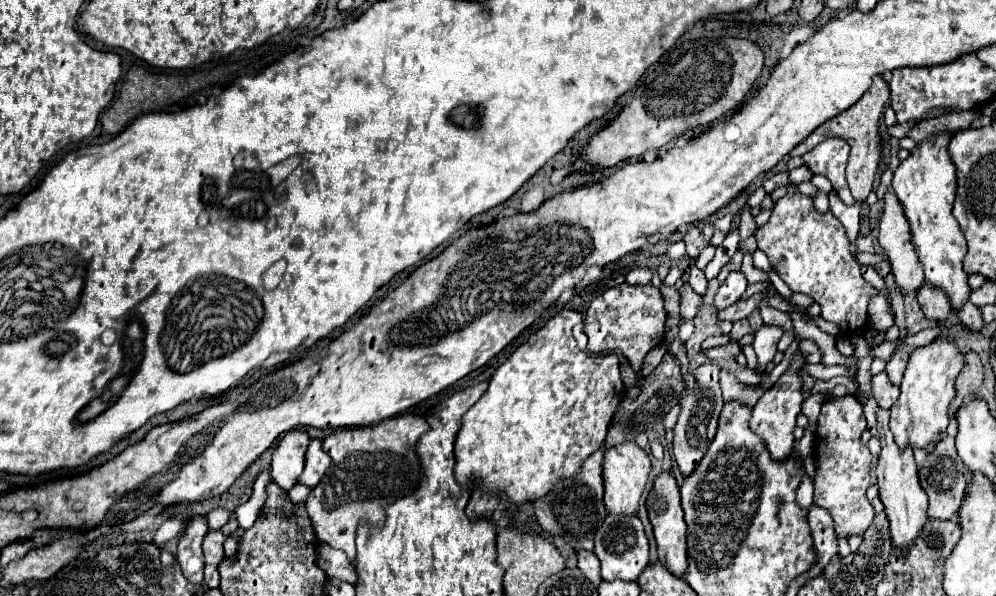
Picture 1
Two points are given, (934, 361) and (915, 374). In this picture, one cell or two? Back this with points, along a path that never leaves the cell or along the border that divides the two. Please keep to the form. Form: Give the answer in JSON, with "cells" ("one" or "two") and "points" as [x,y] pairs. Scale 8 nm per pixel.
{"cells":"one","points":[[920,365]]}

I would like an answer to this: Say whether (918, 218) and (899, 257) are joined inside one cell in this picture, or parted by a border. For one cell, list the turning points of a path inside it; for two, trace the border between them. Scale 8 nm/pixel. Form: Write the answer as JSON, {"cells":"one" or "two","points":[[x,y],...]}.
{"cells":"two","points":[[892,186],[897,198],[903,205],[905,216],[909,221],[912,241],[917,249],[919,260],[924,266],[925,281]]}

